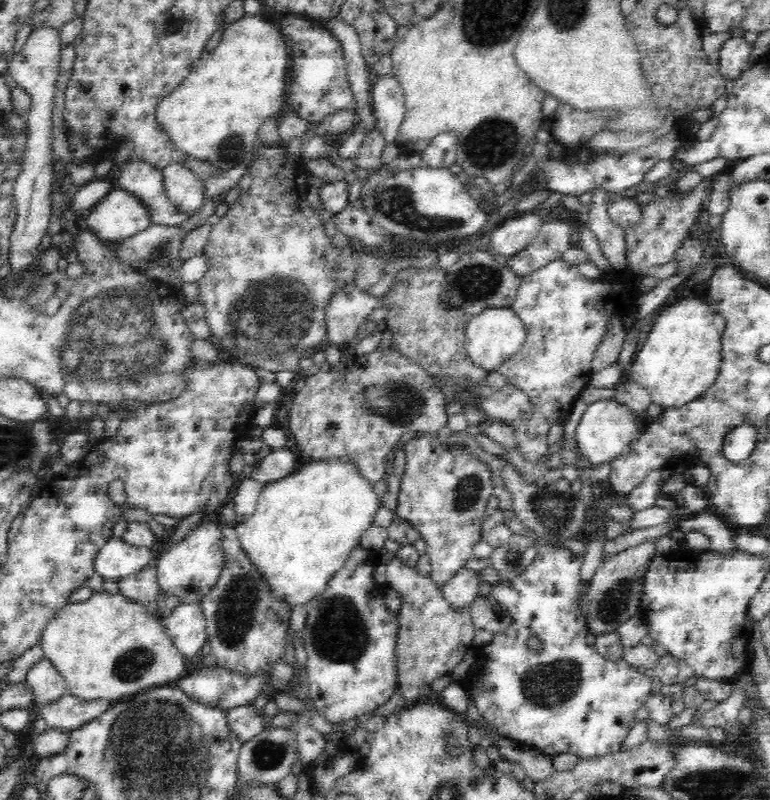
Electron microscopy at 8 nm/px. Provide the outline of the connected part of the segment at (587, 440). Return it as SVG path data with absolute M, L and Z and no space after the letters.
M614 397L596 400L587 405L581 420L576 426L575 442L588 465L598 466L610 462L624 452L635 439L636 418L639 414L625 404L620 404Z

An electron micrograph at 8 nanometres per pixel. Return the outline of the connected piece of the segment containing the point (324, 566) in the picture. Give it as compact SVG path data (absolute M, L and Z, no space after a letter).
M298 457L294 468L287 475L264 483L254 514L246 522L236 524L234 530L239 533L240 542L252 561L264 570L268 581L276 585L276 591L282 593L290 604L306 602L345 563L350 551L360 543L364 532L374 524L374 516L381 506L380 499L380 494L376 494L375 481L364 475L354 457Z

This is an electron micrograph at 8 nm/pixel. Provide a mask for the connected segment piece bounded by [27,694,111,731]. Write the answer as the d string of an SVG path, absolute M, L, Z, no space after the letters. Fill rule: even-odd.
M69 694L58 696L54 700L30 701L27 709L33 717L44 719L50 728L74 731L110 706L107 701L84 701Z

